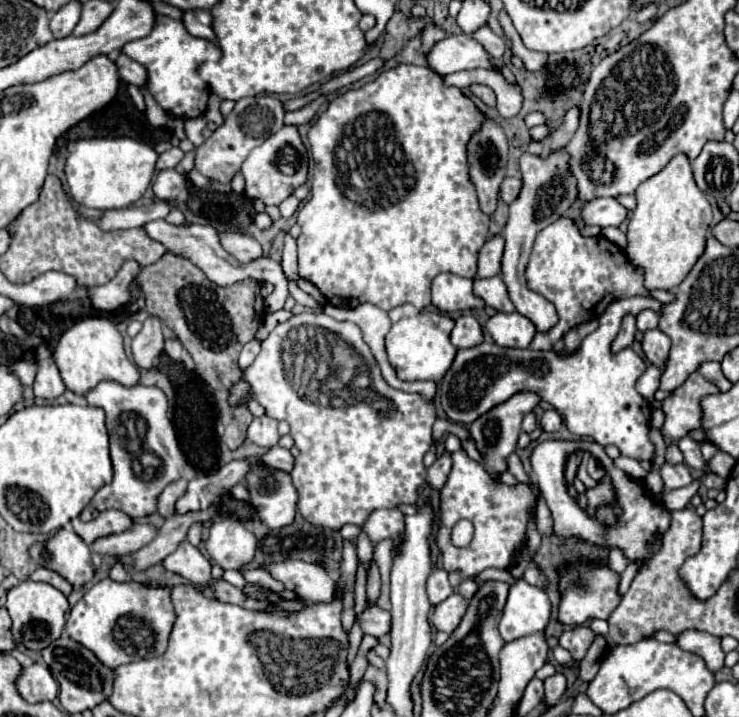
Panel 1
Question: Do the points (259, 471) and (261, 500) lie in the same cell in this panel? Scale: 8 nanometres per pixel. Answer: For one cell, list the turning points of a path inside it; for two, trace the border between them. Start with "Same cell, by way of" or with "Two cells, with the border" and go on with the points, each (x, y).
Same cell, by way of (254, 486)

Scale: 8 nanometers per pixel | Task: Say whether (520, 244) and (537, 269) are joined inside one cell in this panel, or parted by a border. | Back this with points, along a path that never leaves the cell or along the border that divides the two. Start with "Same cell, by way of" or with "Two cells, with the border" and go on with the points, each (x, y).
Two cells, with the border (559, 320), (558, 311), (554, 304), (546, 300), (541, 294), (527, 287), (525, 269), (538, 232), (558, 220), (558, 218), (566, 215)

